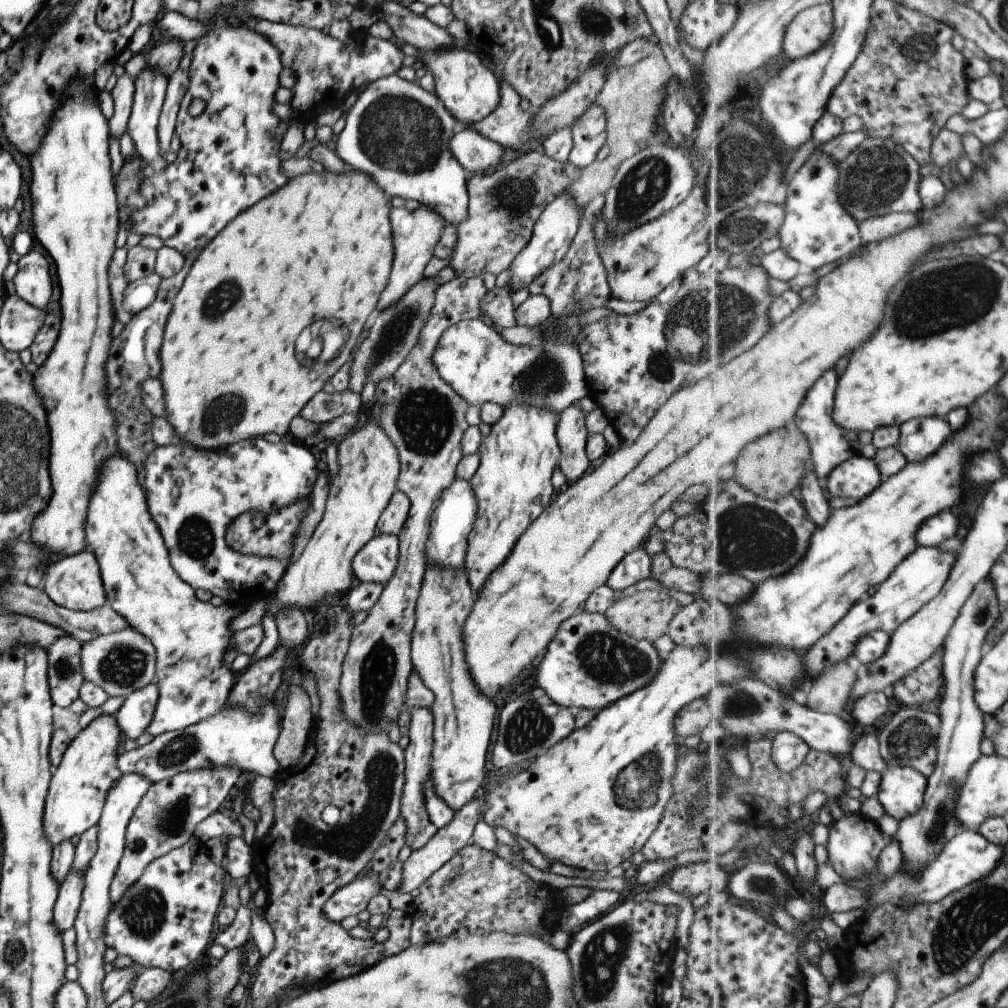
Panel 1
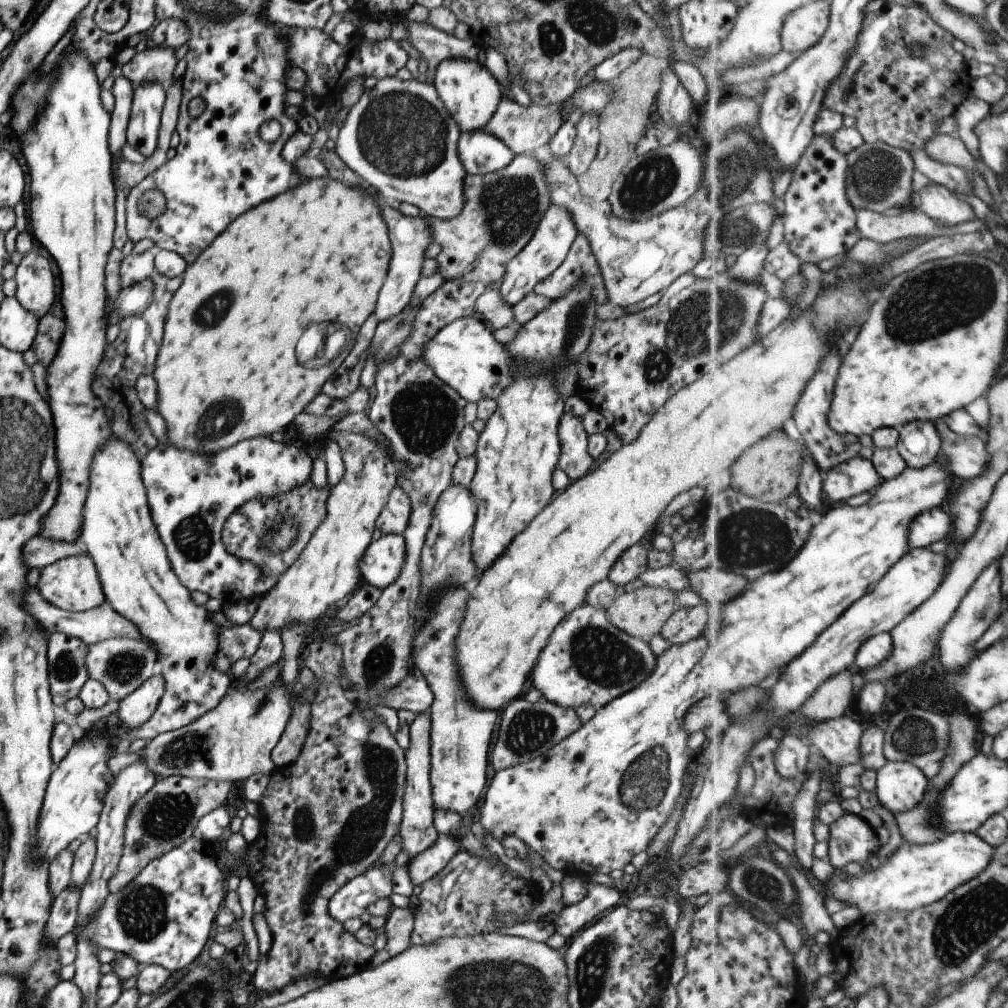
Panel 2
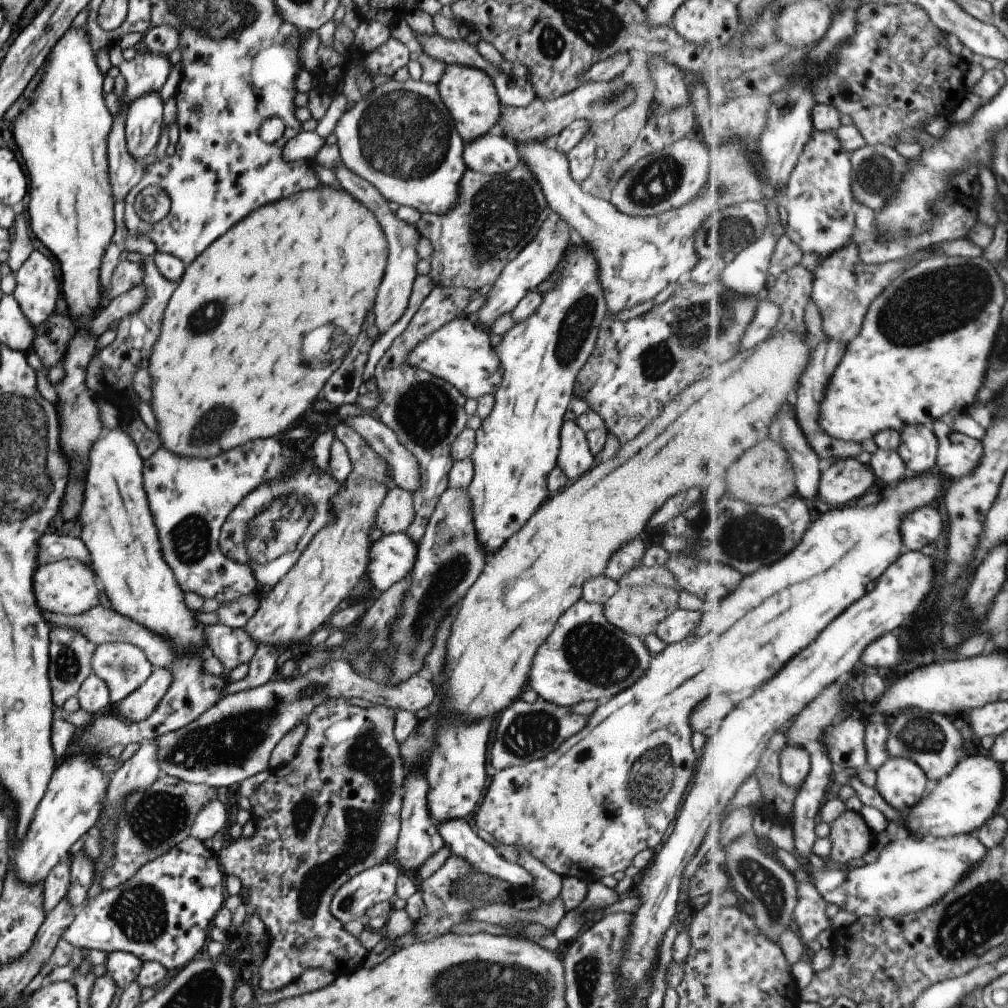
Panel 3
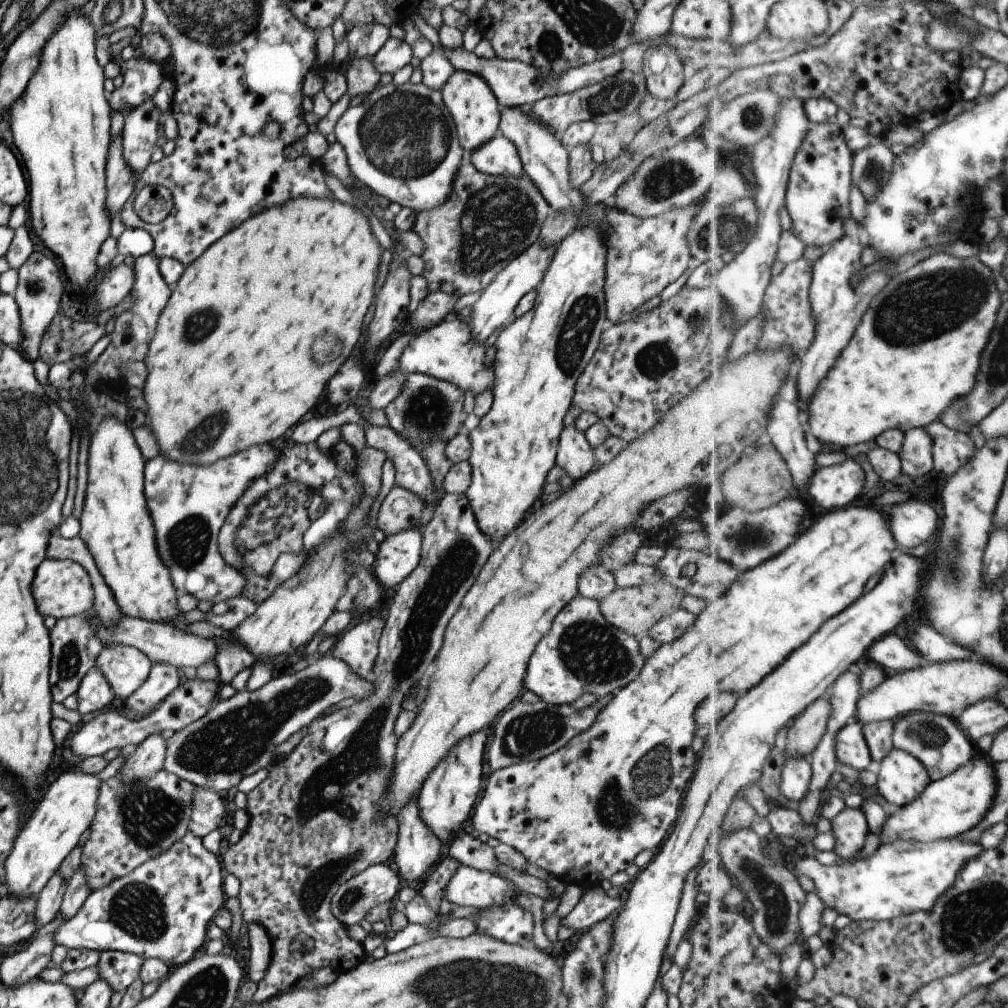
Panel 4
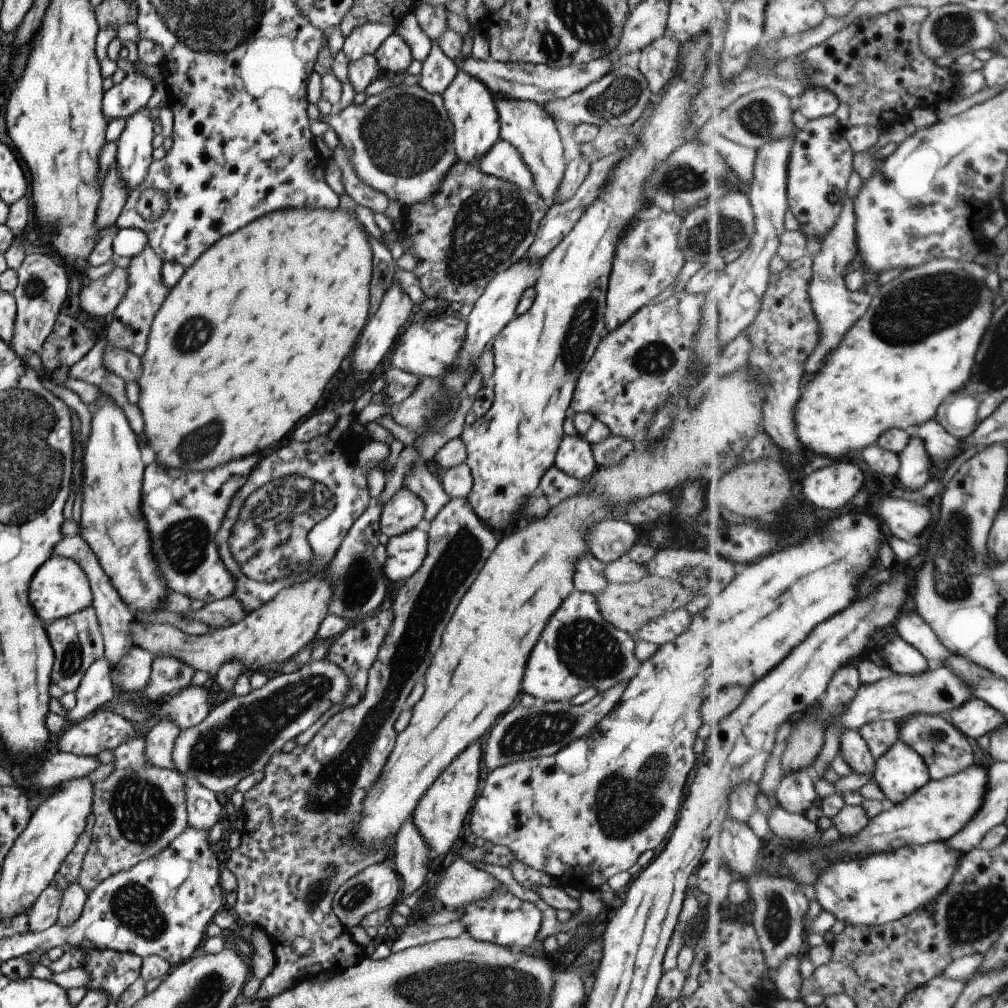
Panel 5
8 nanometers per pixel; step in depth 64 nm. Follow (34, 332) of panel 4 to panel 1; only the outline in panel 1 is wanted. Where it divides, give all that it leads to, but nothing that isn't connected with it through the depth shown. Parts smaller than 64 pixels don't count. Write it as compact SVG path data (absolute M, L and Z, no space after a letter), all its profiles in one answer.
M30 249L16 262L18 269L12 277L14 294L21 300L45 309L51 296L51 280L47 271L45 258Z

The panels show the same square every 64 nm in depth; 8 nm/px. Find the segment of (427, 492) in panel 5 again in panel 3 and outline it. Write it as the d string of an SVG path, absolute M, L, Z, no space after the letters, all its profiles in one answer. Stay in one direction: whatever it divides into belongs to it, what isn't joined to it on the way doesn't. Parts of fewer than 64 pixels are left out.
M369 413L347 417L343 424L354 430L388 465L393 485L412 493L420 481L418 466L413 455L397 442L394 432L383 423L375 420Z

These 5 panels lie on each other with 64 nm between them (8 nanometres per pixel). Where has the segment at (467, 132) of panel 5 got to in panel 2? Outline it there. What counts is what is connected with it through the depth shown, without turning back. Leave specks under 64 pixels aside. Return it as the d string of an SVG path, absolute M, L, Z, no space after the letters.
M446 58L438 62L432 81L436 95L448 110L461 133L482 130L501 99L502 92L494 76L476 60Z

